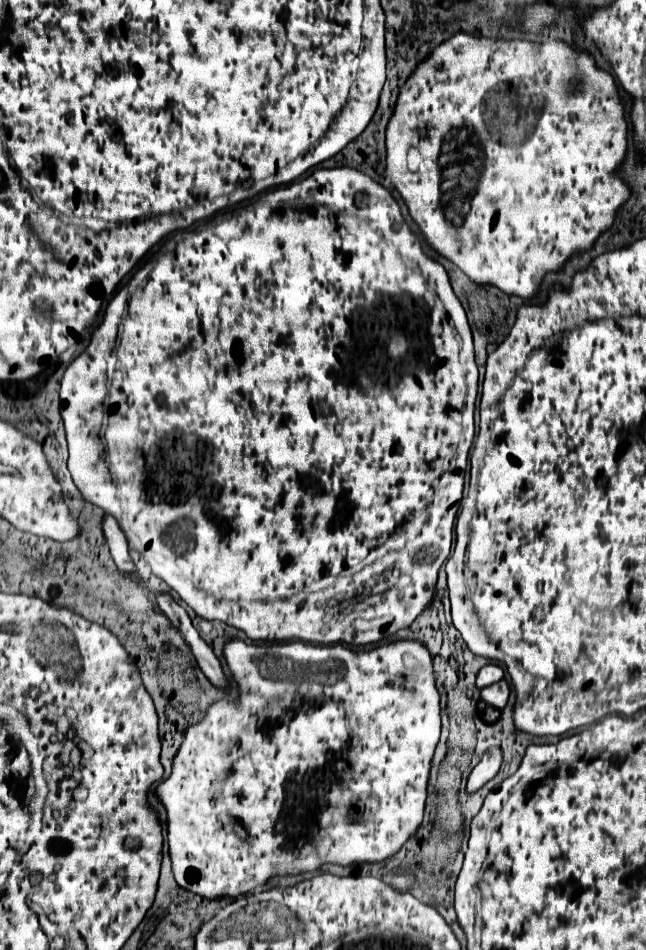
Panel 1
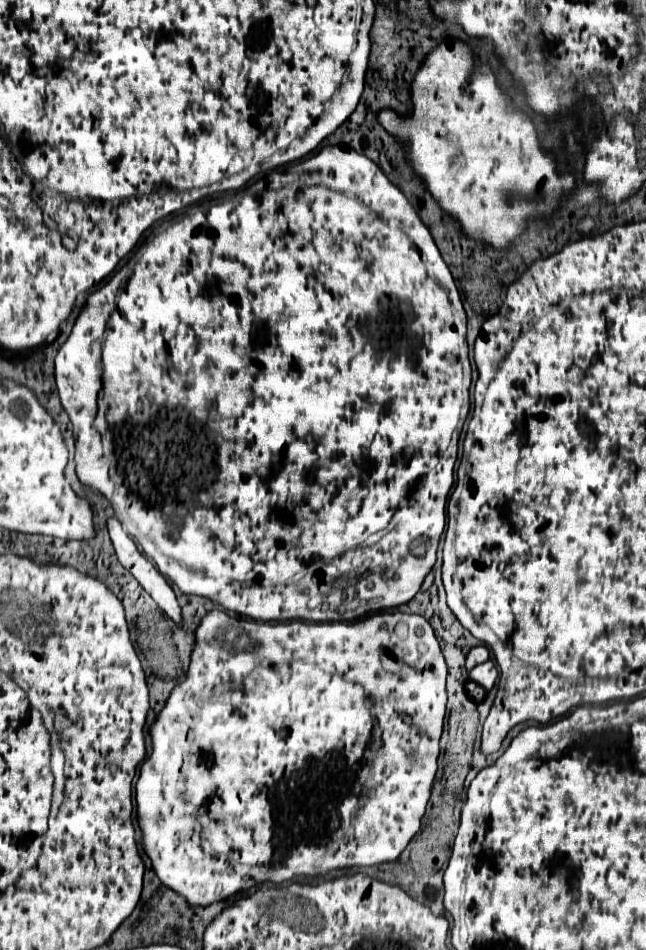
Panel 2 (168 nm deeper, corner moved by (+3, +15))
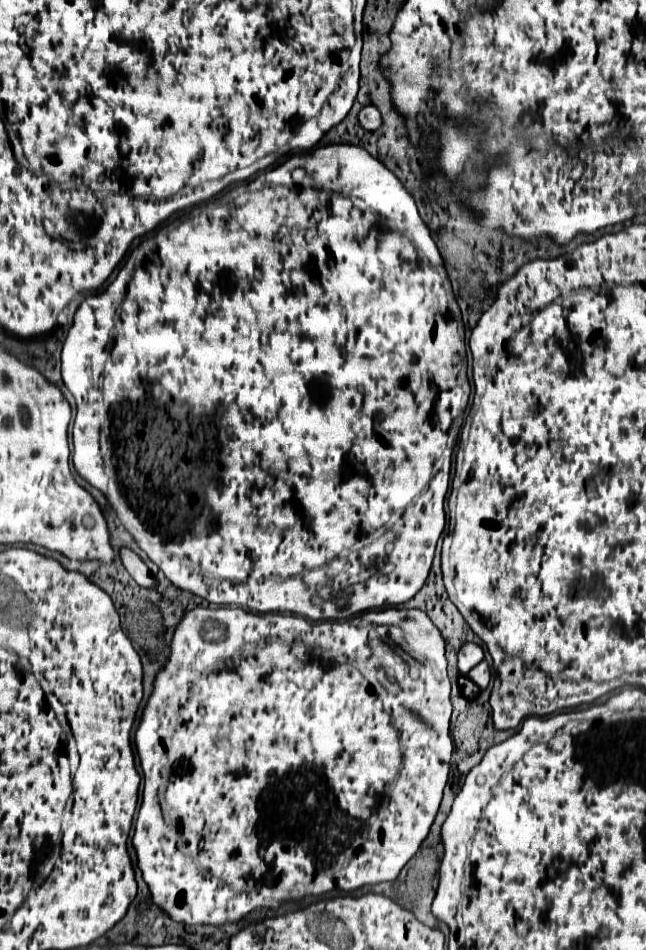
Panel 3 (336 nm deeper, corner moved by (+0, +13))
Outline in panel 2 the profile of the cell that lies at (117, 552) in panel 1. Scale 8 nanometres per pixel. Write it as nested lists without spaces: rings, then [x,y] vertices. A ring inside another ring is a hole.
[[[112,517],[108,519],[108,531],[112,545],[116,549],[118,561],[136,577],[136,581],[144,587],[144,591],[158,603],[158,607],[174,621],[182,623],[180,605],[176,601],[176,595],[172,587],[168,585],[166,577],[160,575],[160,571],[138,551],[136,543],[122,531],[122,525]]]

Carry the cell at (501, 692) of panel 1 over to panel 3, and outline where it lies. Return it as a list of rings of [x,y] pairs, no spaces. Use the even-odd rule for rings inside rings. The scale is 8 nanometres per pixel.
[[[483,661],[483,663],[479,663],[477,667],[473,667],[471,671],[469,671],[469,675],[467,675],[475,685],[479,685],[481,689],[487,689],[487,685],[489,685],[489,681],[491,681],[491,671],[489,671],[489,665],[487,665],[487,661]]]

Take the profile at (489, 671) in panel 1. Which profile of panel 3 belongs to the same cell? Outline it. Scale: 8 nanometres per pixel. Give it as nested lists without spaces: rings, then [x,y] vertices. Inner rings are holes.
[[[467,643],[467,645],[461,647],[461,651],[459,651],[459,671],[463,675],[467,675],[481,661],[483,661],[483,649],[479,645]]]

